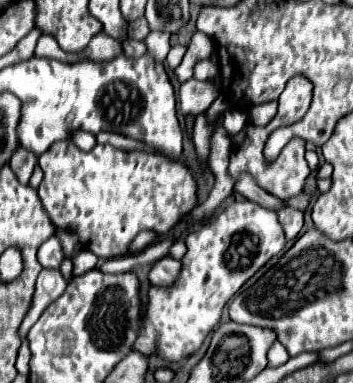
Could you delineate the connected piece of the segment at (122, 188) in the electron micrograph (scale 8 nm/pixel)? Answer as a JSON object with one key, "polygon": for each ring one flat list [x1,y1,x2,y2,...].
{"polygon":[[70,140,54,142,46,154,38,160,44,170,44,180,38,186,38,196,54,222,56,230,74,230,80,236,84,248,92,250,96,256,112,258,128,252,132,240,140,230,156,230,158,234,168,234,184,216,196,206,196,180,182,162,168,160,154,152,124,152,112,146,94,146,90,152,78,150]]}

